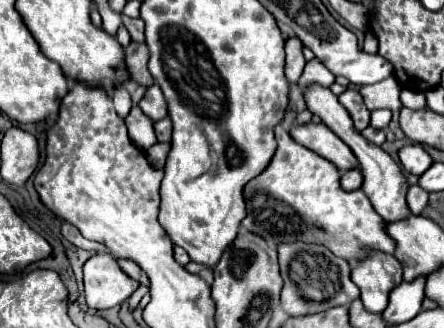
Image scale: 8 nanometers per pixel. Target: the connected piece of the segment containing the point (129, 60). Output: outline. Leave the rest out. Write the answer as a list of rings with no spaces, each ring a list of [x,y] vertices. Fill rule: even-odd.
[[[130,42],[130,46],[124,50],[126,52],[126,70],[130,74],[130,80],[134,80],[140,86],[152,86],[154,80],[148,72],[148,46],[146,44],[138,44],[138,42]]]

